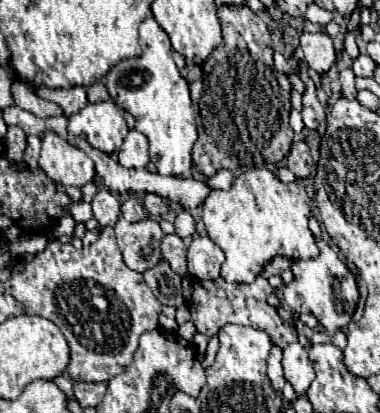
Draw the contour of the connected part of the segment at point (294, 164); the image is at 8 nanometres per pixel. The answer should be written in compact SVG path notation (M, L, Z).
M298 140L298 142L292 144L292 148L286 156L286 166L296 174L296 178L310 176L314 162L312 162L312 156L310 156L310 148L304 140Z

